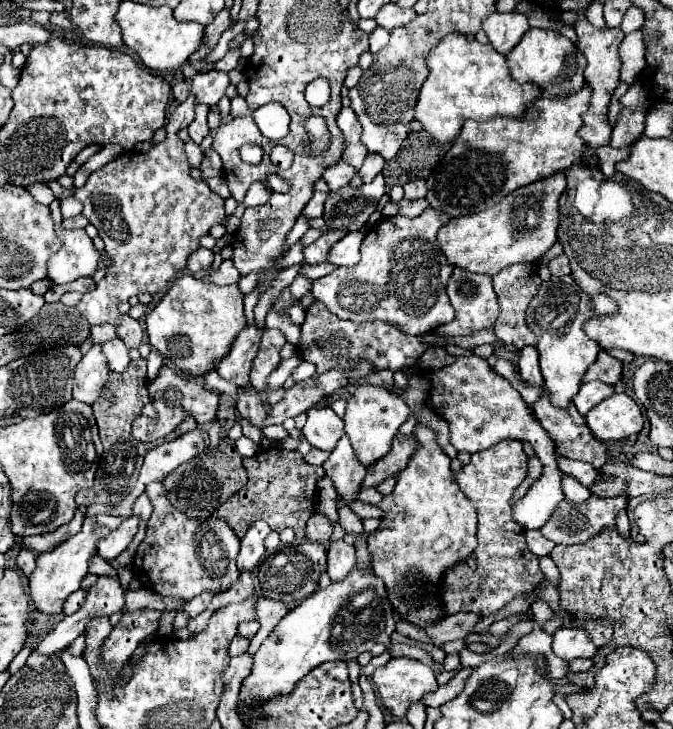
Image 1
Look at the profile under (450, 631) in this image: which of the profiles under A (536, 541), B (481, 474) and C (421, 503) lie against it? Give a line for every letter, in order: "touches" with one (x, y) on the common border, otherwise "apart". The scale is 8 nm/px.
A: apart
B: touches (466, 612)
C: touches (435, 623)

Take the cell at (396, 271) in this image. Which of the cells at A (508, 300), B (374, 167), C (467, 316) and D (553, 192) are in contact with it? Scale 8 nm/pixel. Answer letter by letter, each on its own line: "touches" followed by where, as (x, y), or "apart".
A: apart
B: apart
C: touches (449, 300)
D: touches (439, 244)

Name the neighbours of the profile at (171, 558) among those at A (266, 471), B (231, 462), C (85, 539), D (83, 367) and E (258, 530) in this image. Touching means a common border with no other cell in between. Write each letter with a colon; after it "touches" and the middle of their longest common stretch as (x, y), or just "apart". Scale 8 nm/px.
A: touches (229, 526)
B: touches (181, 511)
C: apart
D: apart
E: touches (237, 555)

